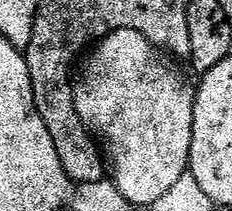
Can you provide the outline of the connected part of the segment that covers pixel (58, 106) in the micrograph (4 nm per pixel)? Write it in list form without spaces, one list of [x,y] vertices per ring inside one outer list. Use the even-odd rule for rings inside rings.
[[[24,51],[24,54],[26,63],[34,63],[34,77],[30,80],[32,106],[42,118],[49,142],[54,142],[51,143],[52,149],[60,157],[60,165],[71,184],[100,182],[107,178],[108,167],[104,156],[84,121],[80,121],[80,113],[76,113],[72,61],[62,59],[62,55],[46,55],[46,51],[42,51],[42,55],[38,55],[38,51]],[[62,63],[65,63],[65,67],[62,67]]]

